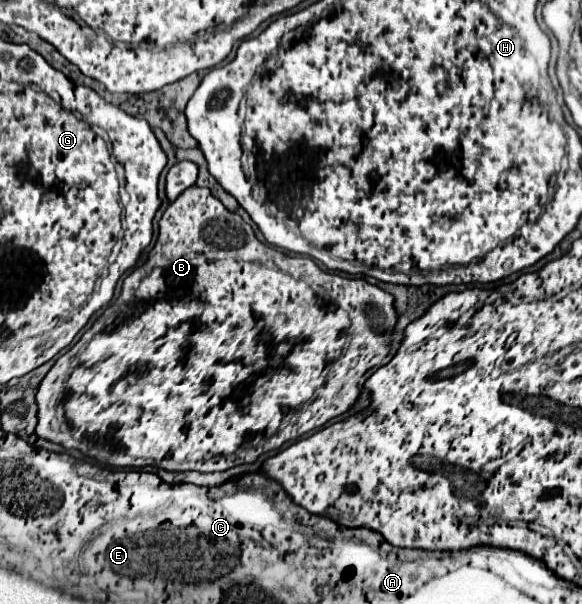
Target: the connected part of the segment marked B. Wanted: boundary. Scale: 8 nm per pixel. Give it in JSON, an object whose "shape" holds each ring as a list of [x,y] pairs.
{"shape":[[[192,185],[186,191],[182,191],[176,197],[176,201],[172,201],[170,207],[164,211],[158,225],[160,225],[160,235],[156,239],[156,245],[150,251],[148,261],[130,275],[130,281],[124,283],[126,287],[120,301],[110,305],[98,317],[98,321],[82,335],[82,339],[54,363],[52,371],[46,375],[44,383],[40,385],[36,395],[38,437],[44,437],[54,443],[62,443],[66,449],[76,447],[96,459],[102,459],[108,465],[118,465],[118,467],[156,465],[166,471],[200,471],[200,473],[226,471],[234,465],[254,463],[262,453],[270,449],[278,449],[286,441],[294,441],[304,433],[322,427],[328,419],[346,413],[358,397],[360,377],[368,369],[386,363],[384,359],[386,347],[392,341],[392,329],[396,325],[394,297],[390,293],[362,279],[350,279],[338,273],[322,271],[308,257],[288,255],[266,243],[260,243],[258,237],[254,235],[252,225],[248,225],[240,215],[228,211],[220,203],[220,199],[214,197],[206,187]]]}

